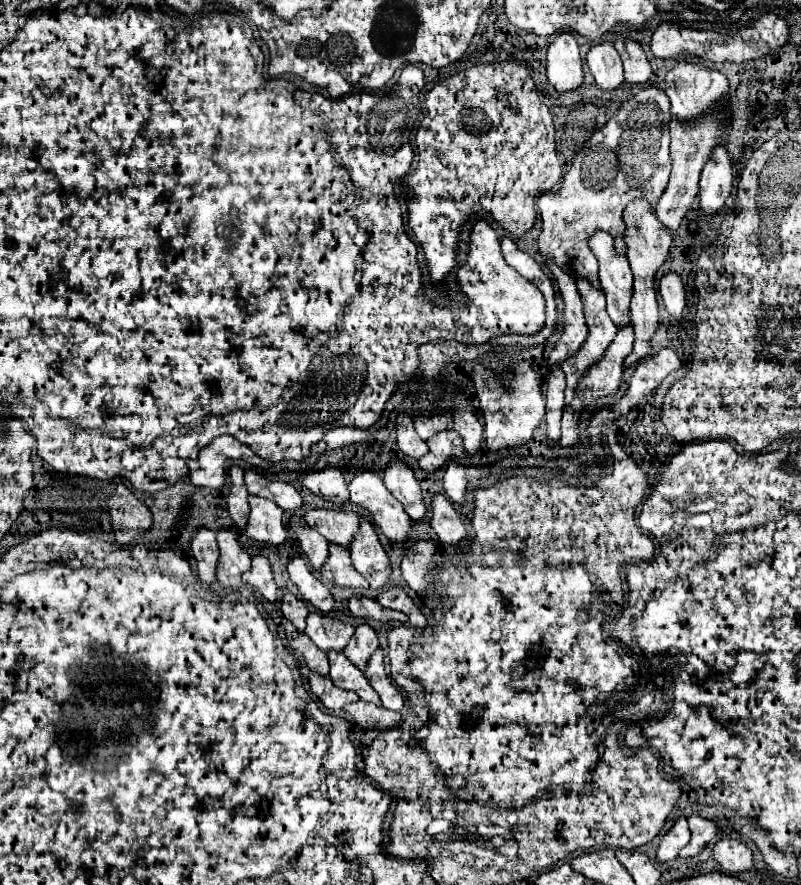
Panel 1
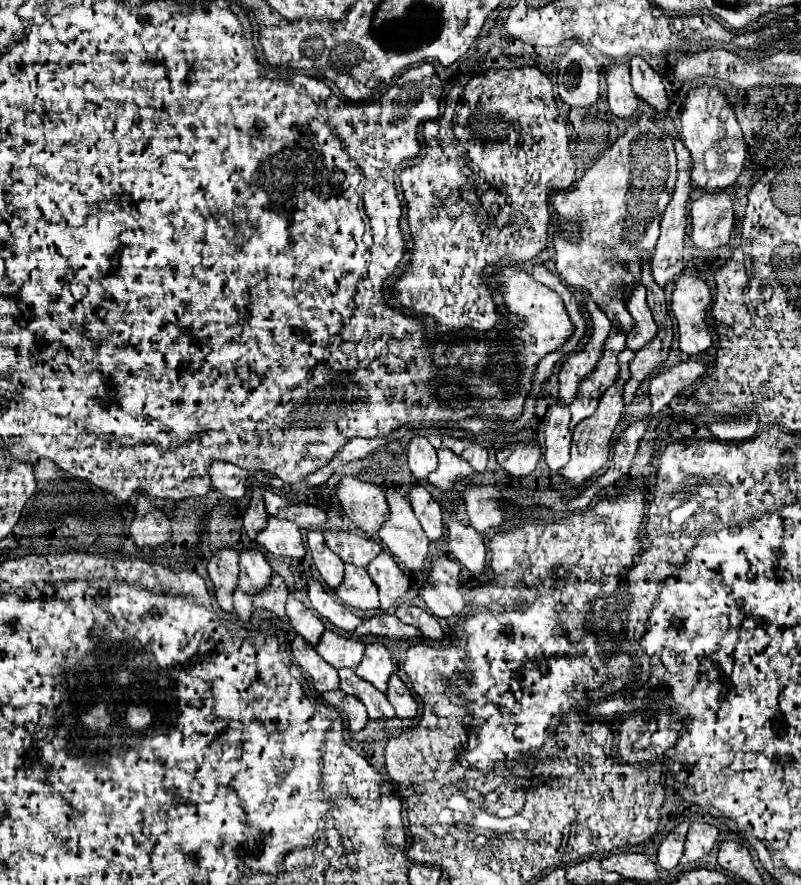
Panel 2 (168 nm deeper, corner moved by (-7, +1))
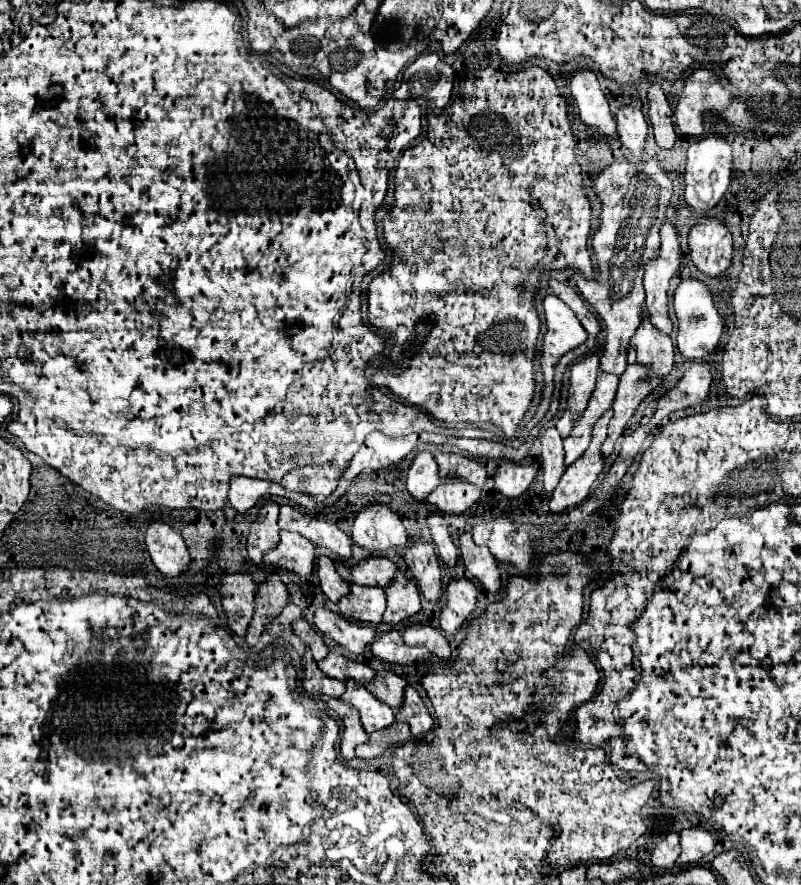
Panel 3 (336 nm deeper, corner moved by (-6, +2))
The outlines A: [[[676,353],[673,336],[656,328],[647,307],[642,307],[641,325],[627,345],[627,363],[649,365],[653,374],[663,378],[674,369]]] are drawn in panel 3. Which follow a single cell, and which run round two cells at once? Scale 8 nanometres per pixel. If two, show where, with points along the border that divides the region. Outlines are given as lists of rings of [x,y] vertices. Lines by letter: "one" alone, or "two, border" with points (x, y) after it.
A: one

